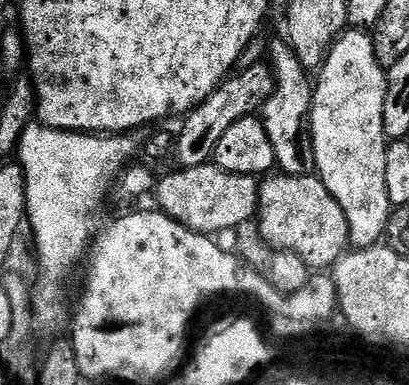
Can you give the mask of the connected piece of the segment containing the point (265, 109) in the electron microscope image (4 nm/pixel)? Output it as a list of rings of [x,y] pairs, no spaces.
[[[285,40],[269,43],[269,65],[274,71],[274,91],[263,104],[260,117],[272,140],[272,152],[277,169],[283,174],[313,175],[316,170],[316,152],[310,131],[310,109],[314,103],[311,75],[302,67],[296,52]]]

